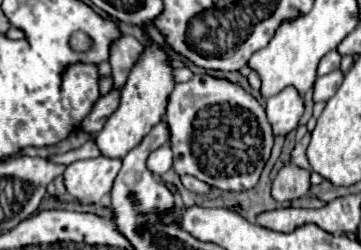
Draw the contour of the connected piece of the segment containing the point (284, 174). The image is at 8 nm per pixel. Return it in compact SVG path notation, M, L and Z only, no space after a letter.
M292 164L280 168L272 182L272 198L278 202L284 202L284 200L296 200L306 196L310 188L308 176L310 176L308 170L296 168Z

